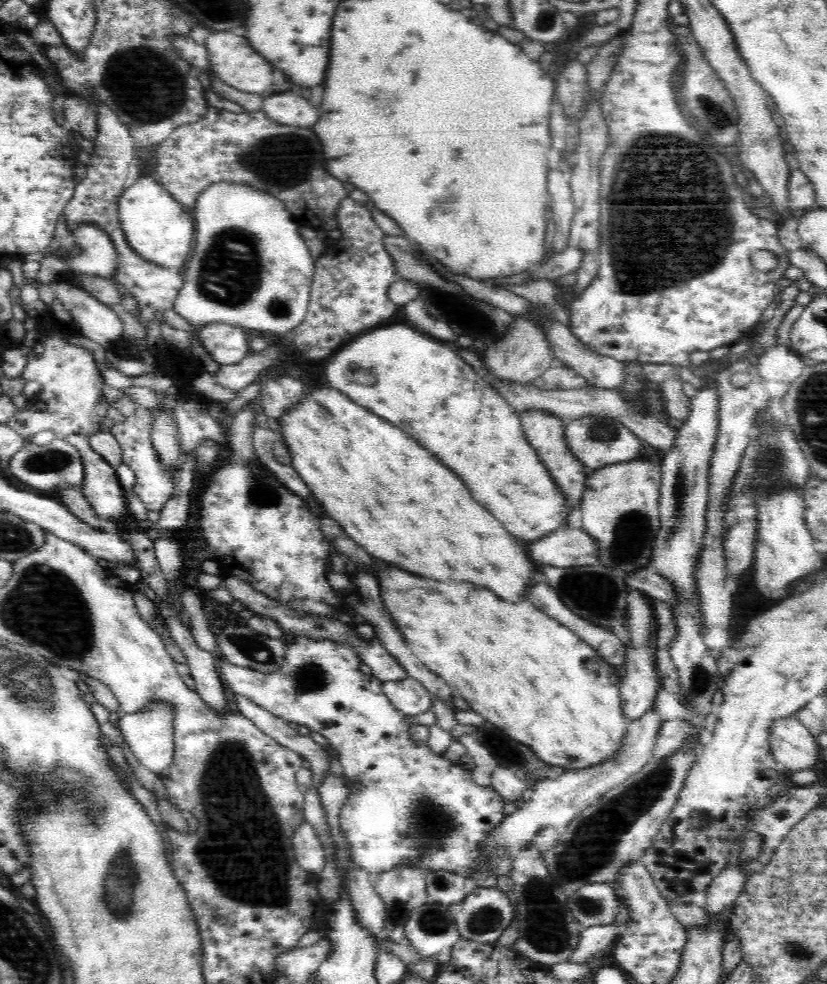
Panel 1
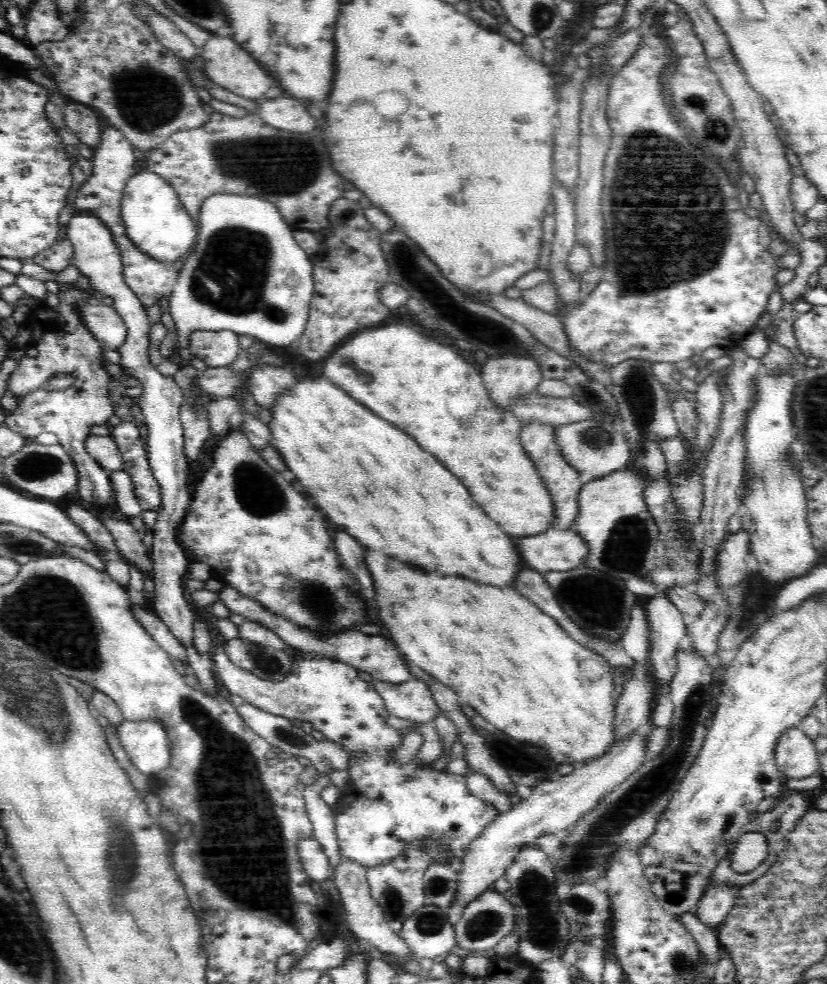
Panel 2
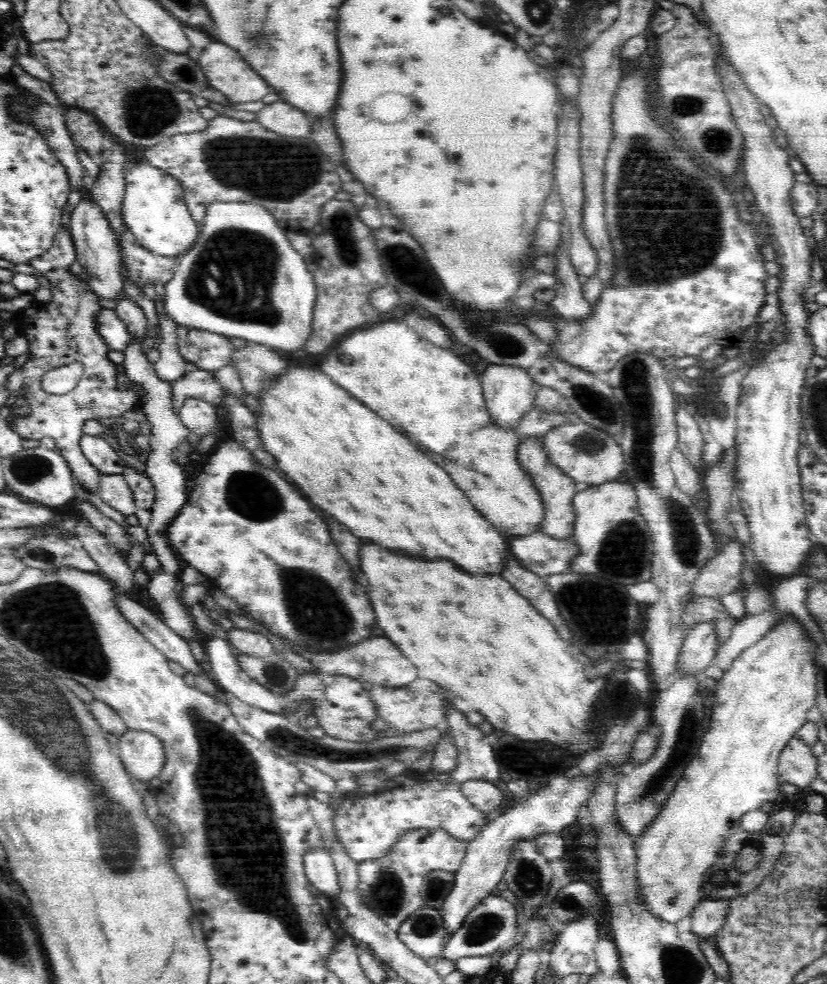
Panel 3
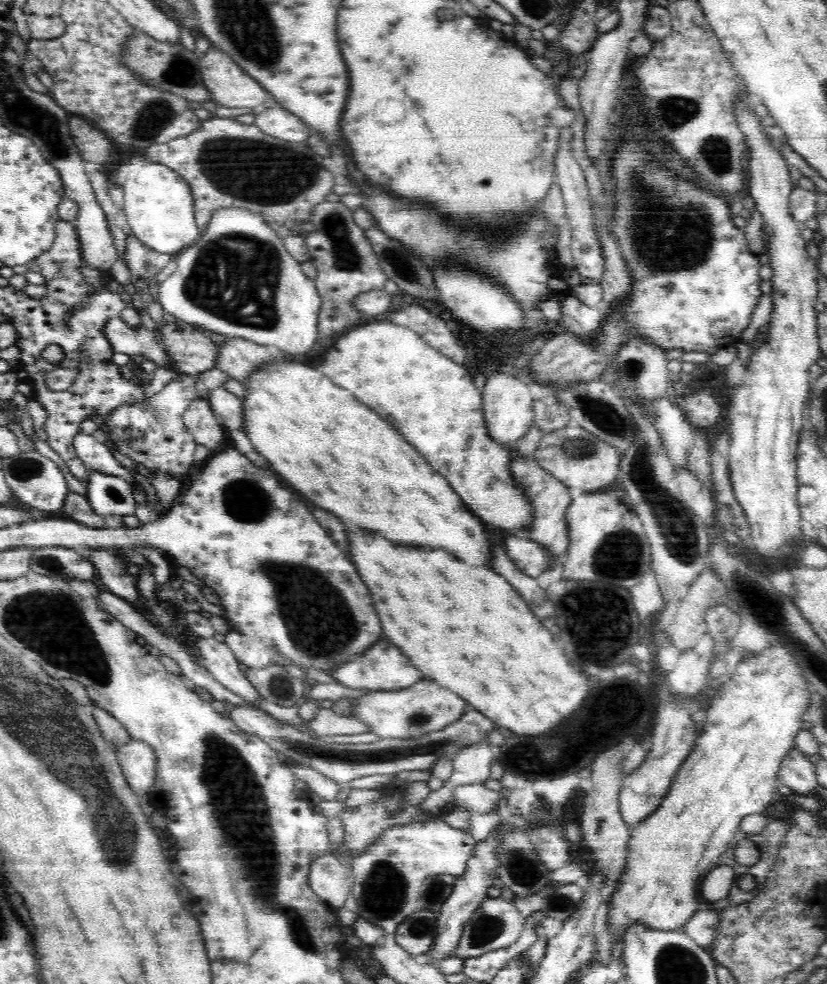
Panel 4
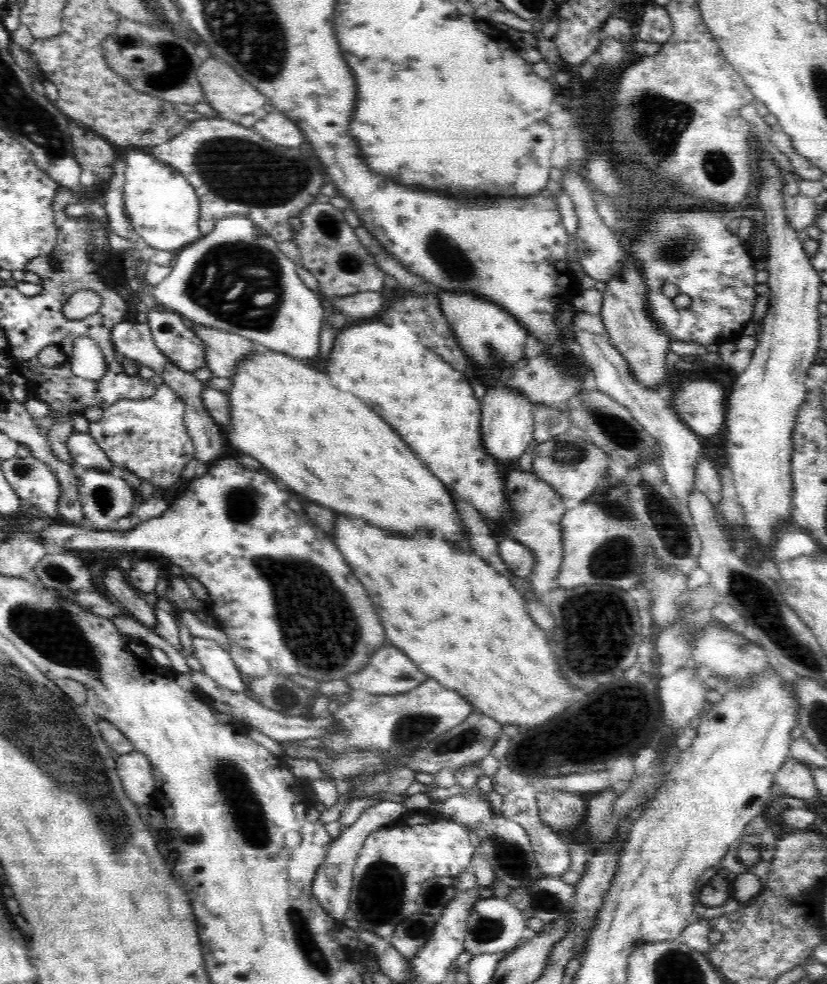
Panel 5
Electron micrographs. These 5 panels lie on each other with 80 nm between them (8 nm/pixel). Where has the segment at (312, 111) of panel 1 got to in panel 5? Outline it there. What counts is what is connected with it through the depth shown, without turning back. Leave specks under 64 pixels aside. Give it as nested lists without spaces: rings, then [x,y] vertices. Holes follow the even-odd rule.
[[[279,111],[278,114],[261,116],[255,124],[254,129],[258,134],[280,146],[296,148],[305,144],[305,137],[303,131],[299,129],[298,123]]]

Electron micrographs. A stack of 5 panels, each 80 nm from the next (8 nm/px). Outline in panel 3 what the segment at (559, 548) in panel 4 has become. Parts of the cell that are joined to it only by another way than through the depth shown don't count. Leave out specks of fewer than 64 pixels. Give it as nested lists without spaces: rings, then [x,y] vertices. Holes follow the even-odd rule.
[[[533,435],[530,440],[520,444],[520,462],[524,462],[524,470],[528,470],[532,478],[536,478],[536,490],[540,490],[539,494],[544,494],[544,506],[548,506],[548,514],[544,514],[543,518],[544,526],[539,526],[539,531],[550,534],[552,538],[568,538],[574,530],[573,498],[577,493],[577,484],[547,457],[543,435]]]

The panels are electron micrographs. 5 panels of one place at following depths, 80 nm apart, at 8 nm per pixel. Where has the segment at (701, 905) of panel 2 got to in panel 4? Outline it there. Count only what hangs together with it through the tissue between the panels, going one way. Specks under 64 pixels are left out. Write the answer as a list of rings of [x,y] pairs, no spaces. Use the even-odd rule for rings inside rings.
[[[705,905],[705,908],[694,913],[683,930],[702,948],[709,949],[716,936],[721,912]]]

